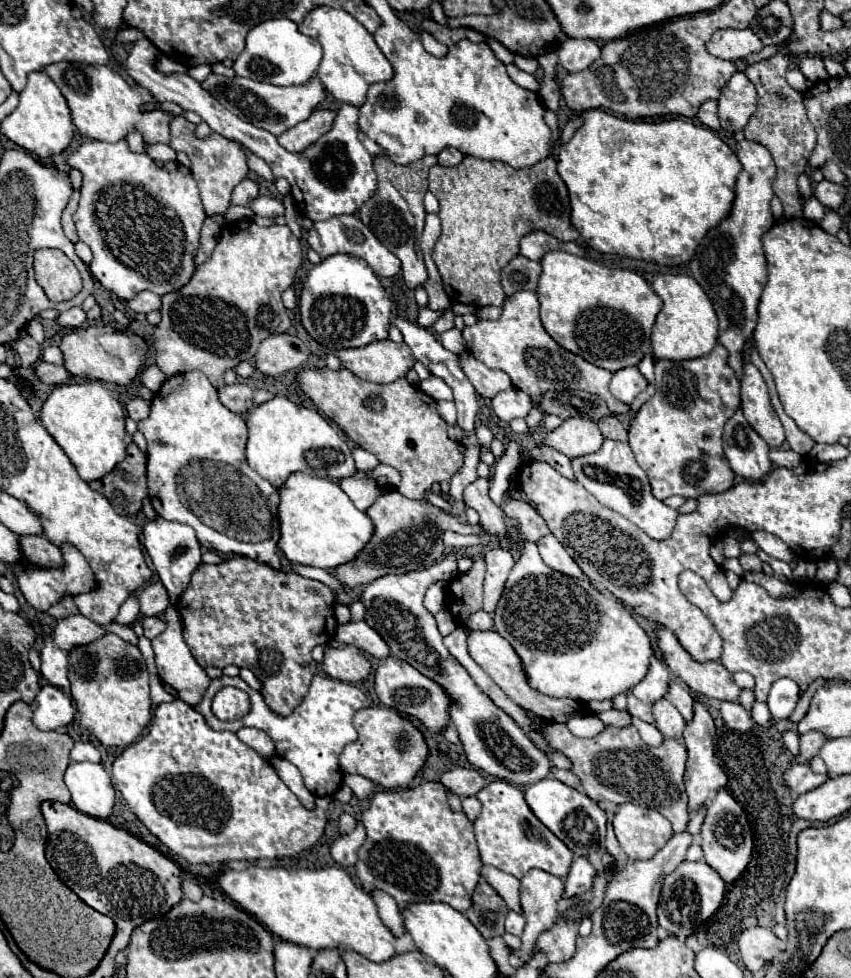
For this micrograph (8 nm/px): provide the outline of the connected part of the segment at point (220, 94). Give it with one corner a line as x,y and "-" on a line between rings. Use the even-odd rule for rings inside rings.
211,73
205,81
201,81
201,87
211,91
211,95
215,95
215,99
219,99
219,103
227,107
233,115
241,117
243,121
253,123
255,127
267,129
273,135
281,135
285,129
297,125
299,121
305,121
311,115
311,111
325,99
323,85
315,79
297,87
277,87
277,85
263,83
263,81

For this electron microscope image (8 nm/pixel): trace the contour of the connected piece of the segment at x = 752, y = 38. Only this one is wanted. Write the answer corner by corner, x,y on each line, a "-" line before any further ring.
719,29
713,33
711,41
705,43
707,51
713,57
725,59
725,61
735,61
741,59
753,51
759,51
763,43
751,29

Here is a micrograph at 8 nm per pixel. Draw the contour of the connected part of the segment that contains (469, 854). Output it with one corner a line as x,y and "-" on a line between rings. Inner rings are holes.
423,781
417,787
407,789
393,789
393,791
377,791
369,807
361,815
361,823
367,831
365,843
359,847
355,871
363,891
371,893
375,889
389,893
399,909
409,907
411,903
433,903
441,901
451,905
453,909
465,913
471,907
471,897
475,885
481,877
483,861
479,859
479,849
475,843
475,831
471,819
463,815
463,811
453,811
445,797
445,787
437,781

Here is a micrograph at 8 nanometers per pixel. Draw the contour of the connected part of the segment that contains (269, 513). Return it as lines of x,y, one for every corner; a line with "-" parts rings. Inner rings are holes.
187,371
177,379
163,383
151,401
149,417
139,421
149,445
147,485
157,515
191,525
205,549
245,555
279,569
279,491
253,469
245,469
245,475
239,469
247,443
243,417
221,405
217,389
201,371
-
241,503
249,503
247,517
241,517

